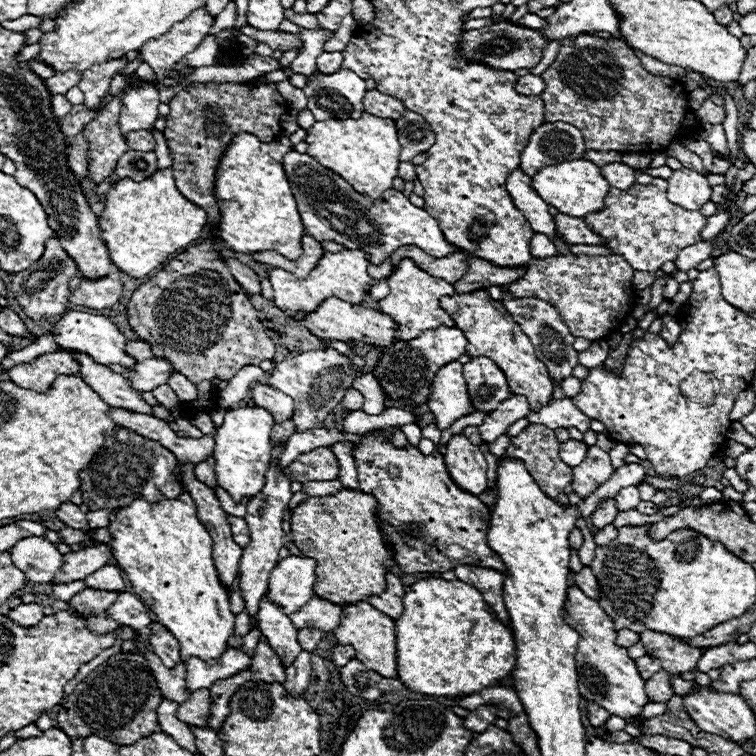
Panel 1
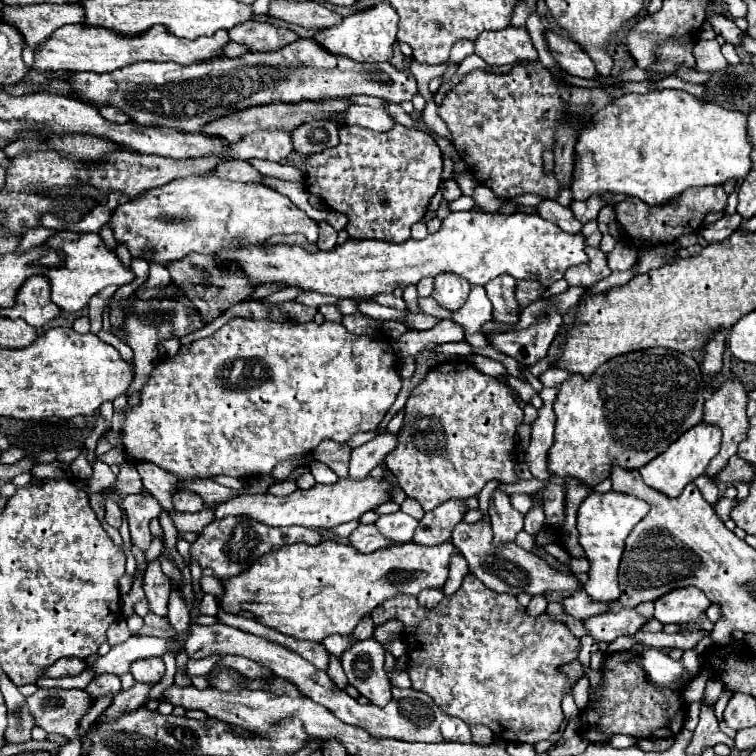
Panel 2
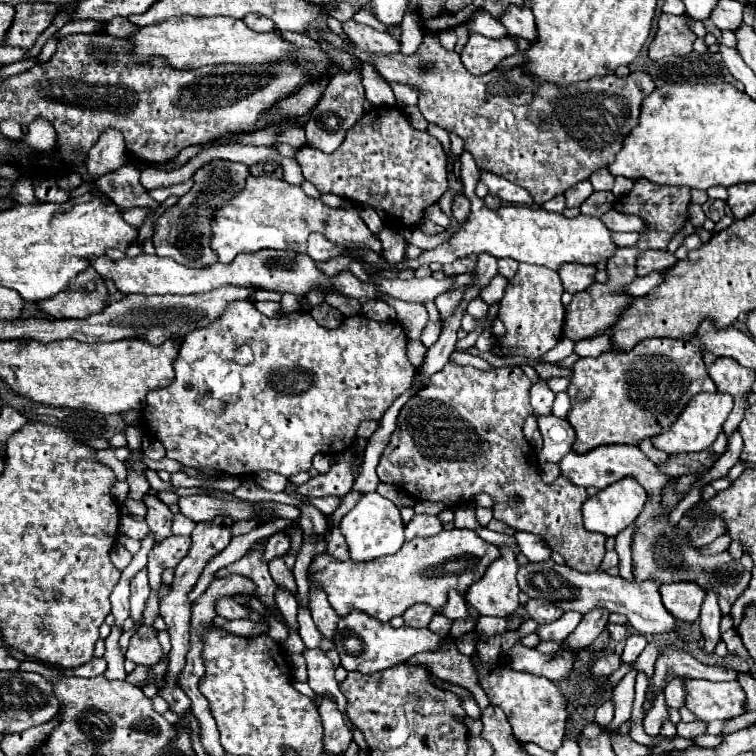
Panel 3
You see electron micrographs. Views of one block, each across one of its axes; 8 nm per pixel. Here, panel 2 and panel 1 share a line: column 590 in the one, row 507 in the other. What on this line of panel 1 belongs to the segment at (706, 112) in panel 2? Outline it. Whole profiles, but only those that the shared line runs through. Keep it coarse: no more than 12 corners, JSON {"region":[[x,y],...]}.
{"region":[[192,496],[134,500],[106,530],[182,662],[234,632]]}

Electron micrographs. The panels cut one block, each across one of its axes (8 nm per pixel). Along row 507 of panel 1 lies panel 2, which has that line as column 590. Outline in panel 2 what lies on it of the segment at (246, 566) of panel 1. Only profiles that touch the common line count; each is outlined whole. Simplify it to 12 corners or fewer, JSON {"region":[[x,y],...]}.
{"region":[[586,246],[588,262],[566,272],[570,286],[592,288],[610,274],[606,254]]}

